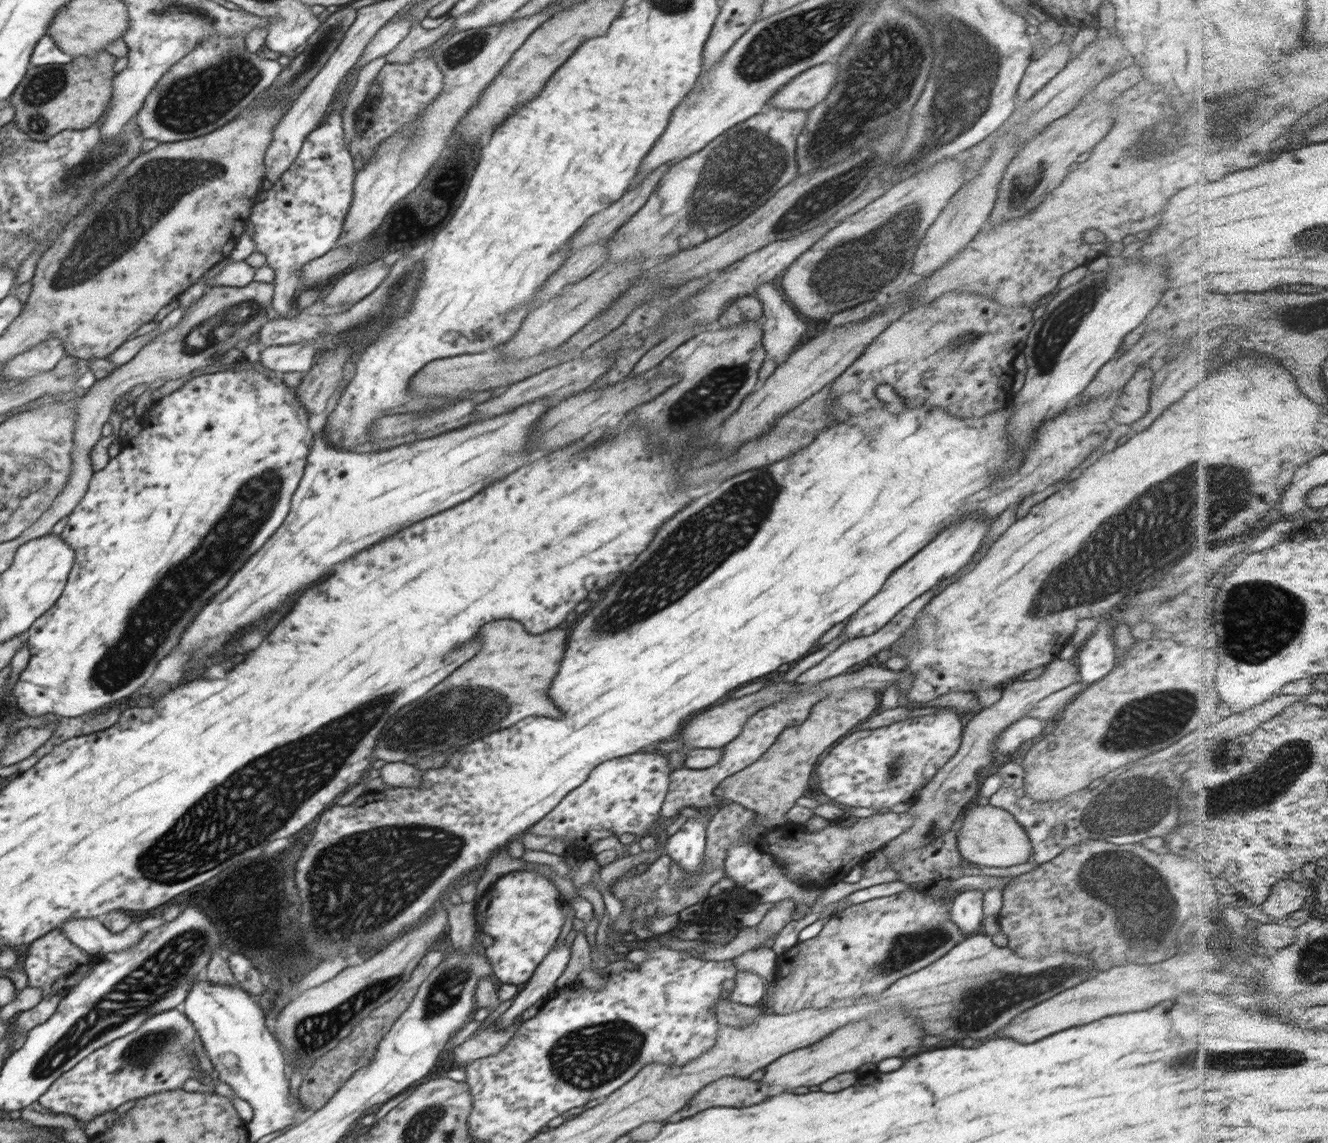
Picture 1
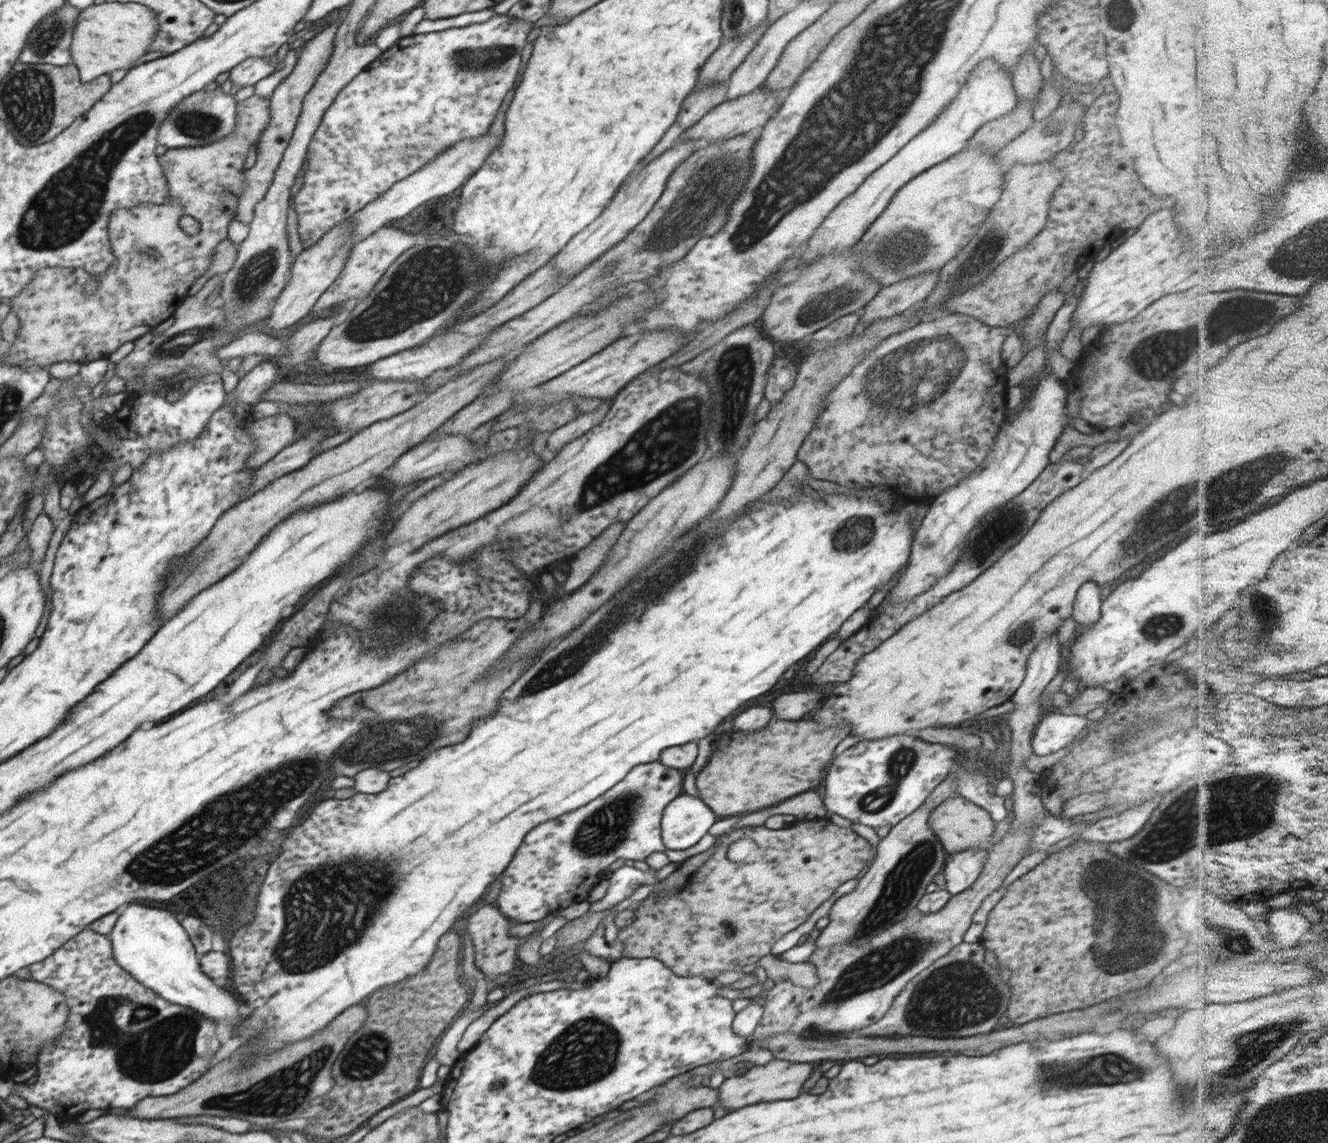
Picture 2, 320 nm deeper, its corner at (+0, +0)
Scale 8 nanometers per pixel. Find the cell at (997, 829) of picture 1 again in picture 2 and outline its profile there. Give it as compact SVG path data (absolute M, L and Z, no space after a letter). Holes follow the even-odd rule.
M960 795L944 800L936 807L927 820L932 832L948 852L959 853L968 849L990 849L994 822L987 810L976 806Z

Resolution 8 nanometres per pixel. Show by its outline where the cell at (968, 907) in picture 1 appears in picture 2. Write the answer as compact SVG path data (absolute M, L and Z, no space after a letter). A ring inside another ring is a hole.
M968 849L949 854L943 866L945 889L955 895L972 886L982 872L988 855L988 849Z

